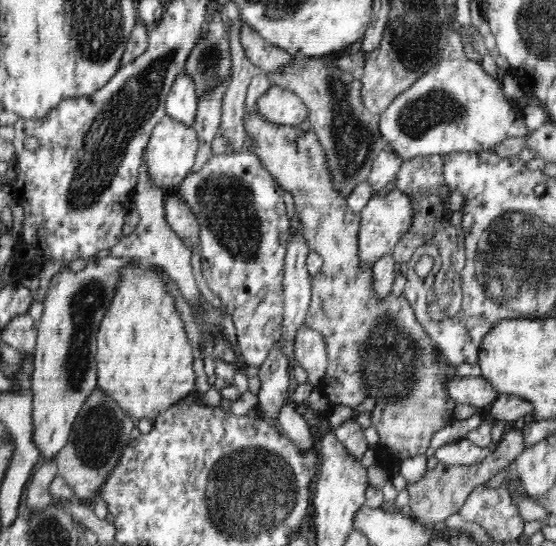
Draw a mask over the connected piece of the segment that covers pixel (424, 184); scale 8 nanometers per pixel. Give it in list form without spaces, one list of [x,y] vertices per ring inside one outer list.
[[[439,155],[417,156],[404,160],[397,171],[395,188],[409,195],[412,200],[413,218],[409,230],[403,234],[392,250],[395,262],[408,262],[418,246],[431,244],[439,252],[439,272],[428,294],[428,314],[430,321],[445,322],[458,314],[462,307],[462,270],[466,263],[465,232],[462,227],[451,226],[449,197],[451,190],[442,178],[443,158]]]

